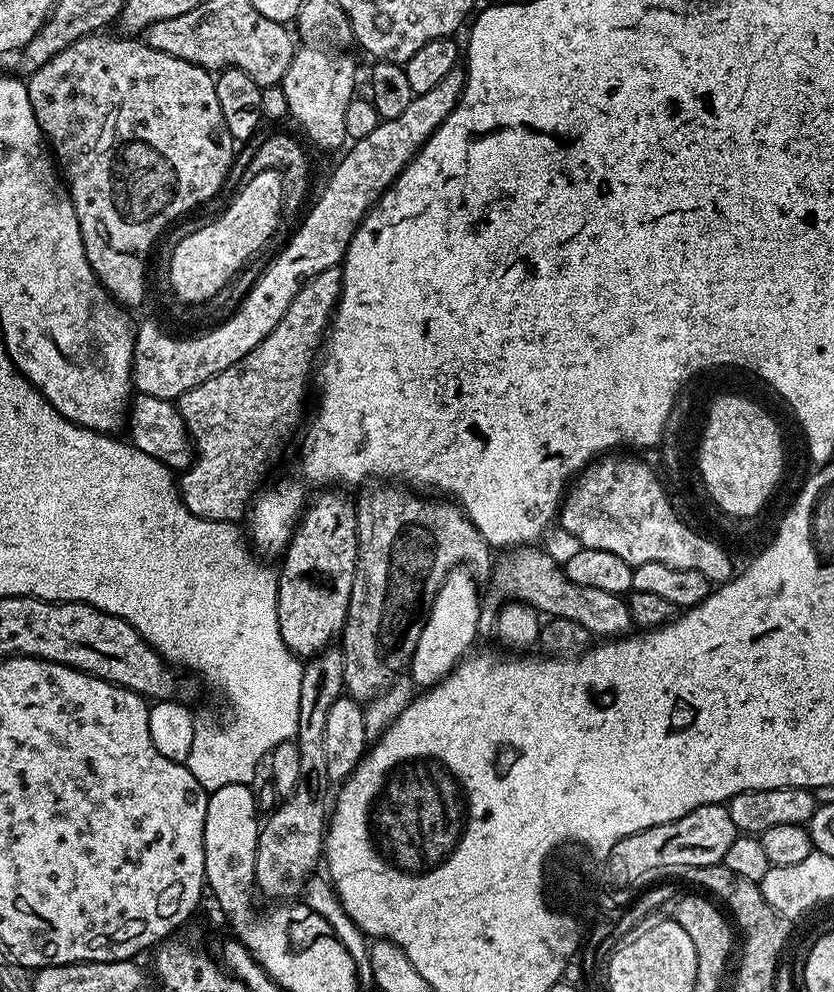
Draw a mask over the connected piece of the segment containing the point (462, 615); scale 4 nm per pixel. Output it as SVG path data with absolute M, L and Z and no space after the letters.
M464 568L453 569L444 579L431 604L428 619L408 667L409 677L415 687L426 690L439 684L471 651L469 648L478 634L480 624L480 600L476 587L475 577Z

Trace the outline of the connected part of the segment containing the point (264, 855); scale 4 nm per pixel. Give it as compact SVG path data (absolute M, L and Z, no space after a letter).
M329 646L323 652L311 657L304 664L302 674L302 698L298 710L298 730L295 734L295 742L298 746L298 759L300 763L300 781L298 786L281 804L280 809L267 821L260 825L258 834L258 846L256 847L256 882L255 887L264 896L276 900L272 902L288 902L299 897L304 891L304 884L317 871L324 850L324 834L326 825L330 819L330 796L328 800L328 787L330 781L326 774L326 714L330 714L330 706L345 691L344 686L344 653L339 647Z

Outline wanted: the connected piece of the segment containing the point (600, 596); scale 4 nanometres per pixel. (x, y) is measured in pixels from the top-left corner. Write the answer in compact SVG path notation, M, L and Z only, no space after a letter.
M524 546L495 561L490 575L492 596L499 602L516 601L529 604L545 617L561 616L578 622L596 638L620 638L633 627L627 599L623 595L598 590L594 586L578 586L566 578L563 567L550 558L540 546Z

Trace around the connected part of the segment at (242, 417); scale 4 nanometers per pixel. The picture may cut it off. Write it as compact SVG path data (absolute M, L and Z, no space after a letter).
M334 267L309 280L286 310L282 322L278 322L278 326L274 326L274 330L270 330L265 340L250 350L246 358L206 378L206 382L186 390L186 394L180 396L178 407L188 427L188 434L194 441L192 465L183 469L178 476L180 497L190 514L203 520L236 522L247 513L254 493L261 487L260 479L268 472L268 463L280 452L280 440L286 439L292 432L291 424L300 412L300 399L304 396L304 383L307 380L309 383L322 337L340 298L343 277L343 271Z

